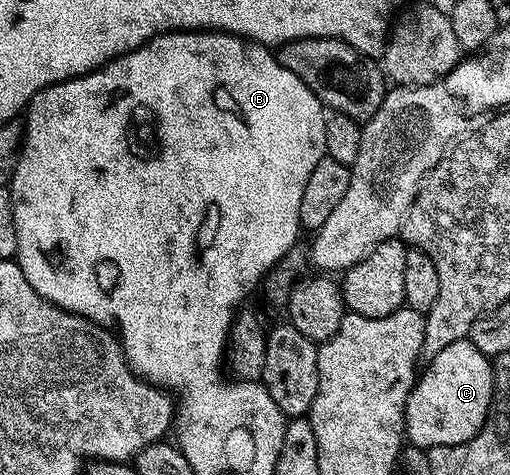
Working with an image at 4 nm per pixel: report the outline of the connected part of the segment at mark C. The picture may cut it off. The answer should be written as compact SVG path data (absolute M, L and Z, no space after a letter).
M460 338L455 344L447 344L439 353L428 359L429 367L420 371L419 377L405 401L404 437L414 447L458 446L470 442L489 421L493 409L493 371L494 363L490 355L479 352L469 338Z

